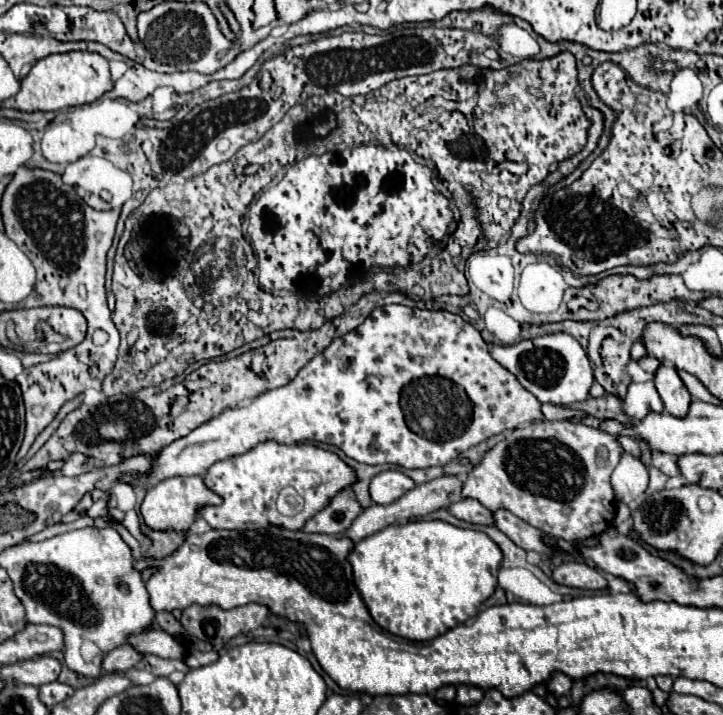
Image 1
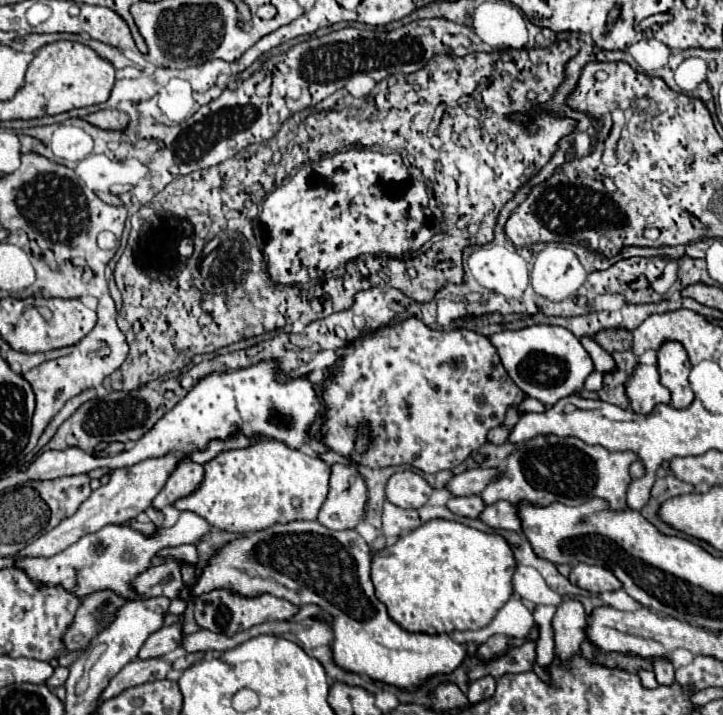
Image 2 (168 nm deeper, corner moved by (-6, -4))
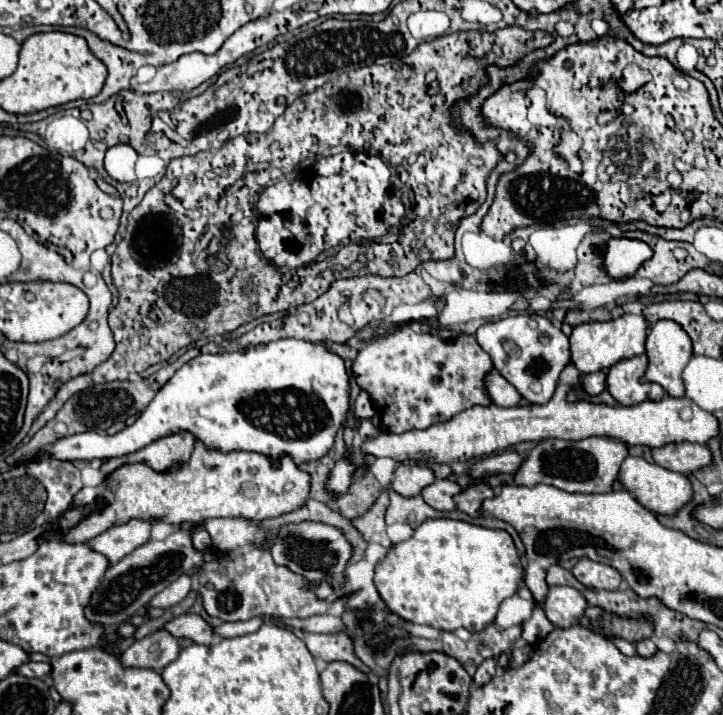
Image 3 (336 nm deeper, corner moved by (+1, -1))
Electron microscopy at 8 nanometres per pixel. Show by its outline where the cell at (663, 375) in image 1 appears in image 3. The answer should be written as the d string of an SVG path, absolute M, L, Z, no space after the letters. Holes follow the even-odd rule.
M659 320L651 326L645 346L647 346L647 356L649 356L649 368L645 372L645 378L649 382L661 384L669 396L683 398L685 386L681 380L681 372L687 366L689 358L693 356L693 348L691 348L691 340L689 340L687 332L679 324L675 324L673 320Z

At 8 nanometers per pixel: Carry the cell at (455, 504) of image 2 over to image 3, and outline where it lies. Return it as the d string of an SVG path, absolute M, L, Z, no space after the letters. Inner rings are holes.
M435 480L431 486L427 486L423 490L423 500L437 508L437 510L455 510L455 500L453 496L457 496L459 492L463 492L463 488L457 482L451 480Z

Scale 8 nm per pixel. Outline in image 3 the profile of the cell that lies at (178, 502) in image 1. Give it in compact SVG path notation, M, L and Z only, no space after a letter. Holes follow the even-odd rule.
M189 432L173 434L173 436L151 442L147 448L143 448L131 456L121 456L121 458L103 462L100 471L107 476L109 472L121 468L123 464L143 462L155 472L169 472L175 464L187 464L189 456L193 452L193 446L195 446L193 434L189 434Z

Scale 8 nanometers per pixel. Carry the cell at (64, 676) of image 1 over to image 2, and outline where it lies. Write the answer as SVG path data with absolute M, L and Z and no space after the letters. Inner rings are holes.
M56 667L52 677L46 679L46 685L48 687L58 687L58 685L64 685L66 683L66 677L68 677L68 669L66 667Z

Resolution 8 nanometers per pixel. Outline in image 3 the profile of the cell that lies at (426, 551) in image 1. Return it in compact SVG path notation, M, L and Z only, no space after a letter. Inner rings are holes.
M425 520L409 540L391 546L387 556L375 566L375 586L393 614L413 624L427 624L449 632L457 628L475 632L489 626L499 604L517 592L521 578L519 554L505 530L489 530L461 520Z

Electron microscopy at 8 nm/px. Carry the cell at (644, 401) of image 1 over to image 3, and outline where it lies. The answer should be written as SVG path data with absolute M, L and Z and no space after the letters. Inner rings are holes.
M647 354L613 364L607 374L607 390L623 406L635 406L645 400L661 400L665 396L665 390L659 384L643 380L645 370Z

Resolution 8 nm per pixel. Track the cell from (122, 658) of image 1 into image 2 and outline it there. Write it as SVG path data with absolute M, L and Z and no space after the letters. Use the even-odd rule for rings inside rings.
M180 621L174 623L174 625L170 625L170 627L162 627L162 629L158 629L156 633L152 633L146 639L146 643L142 645L138 657L140 659L162 657L162 655L174 651L176 647L180 647L182 637L184 637L184 633L182 633L182 623Z

